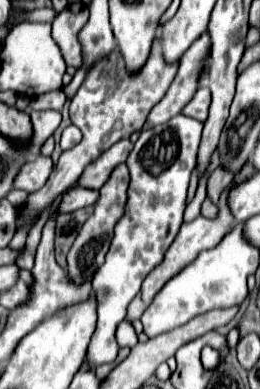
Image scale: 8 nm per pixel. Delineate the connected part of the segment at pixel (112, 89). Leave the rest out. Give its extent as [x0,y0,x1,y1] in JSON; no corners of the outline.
[18,39,178,225]

